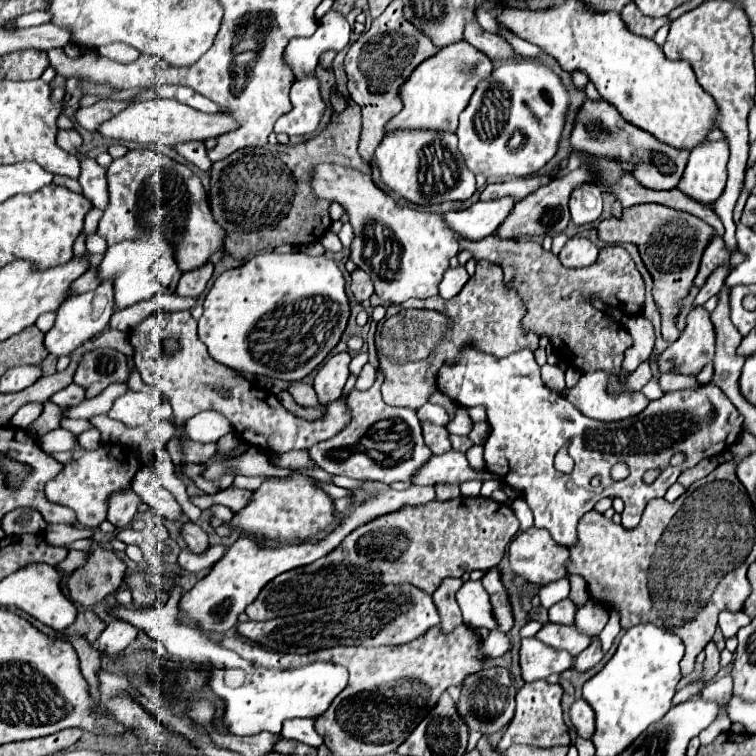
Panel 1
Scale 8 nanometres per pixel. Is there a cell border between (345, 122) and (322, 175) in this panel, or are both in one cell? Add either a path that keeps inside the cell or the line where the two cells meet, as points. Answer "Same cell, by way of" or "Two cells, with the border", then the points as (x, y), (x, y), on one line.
Two cells, with the border (331, 204), (324, 200), (317, 200), (313, 196), (311, 172), (314, 167), (317, 167), (319, 164), (334, 164), (370, 174)

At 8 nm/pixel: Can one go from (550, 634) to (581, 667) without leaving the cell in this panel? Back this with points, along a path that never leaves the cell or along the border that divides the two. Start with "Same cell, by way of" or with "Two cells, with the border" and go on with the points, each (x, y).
Two cells, with the border (576, 658), (580, 653), (584, 652), (584, 649), (587, 649), (592, 644), (594, 636)

